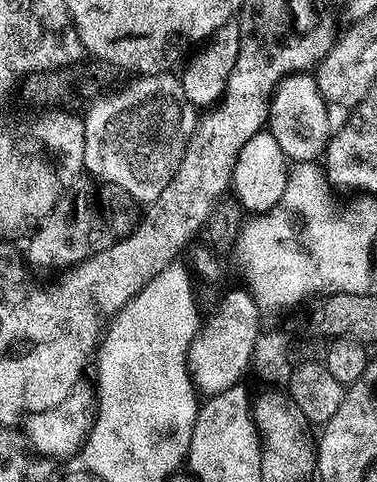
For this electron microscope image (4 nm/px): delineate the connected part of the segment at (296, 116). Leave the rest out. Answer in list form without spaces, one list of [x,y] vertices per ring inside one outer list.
[[[295,73],[287,75],[274,90],[270,101],[268,130],[279,142],[290,161],[314,161],[325,152],[327,143],[332,138],[332,124],[330,122],[330,107],[322,98],[315,76],[310,73]]]

